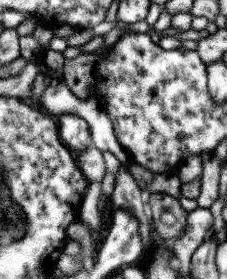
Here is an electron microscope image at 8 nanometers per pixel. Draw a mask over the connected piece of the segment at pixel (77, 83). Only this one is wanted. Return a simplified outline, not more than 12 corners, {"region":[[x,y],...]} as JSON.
{"region":[[95,53],[64,59],[61,79],[78,99],[97,67]]}

